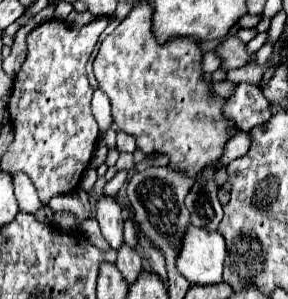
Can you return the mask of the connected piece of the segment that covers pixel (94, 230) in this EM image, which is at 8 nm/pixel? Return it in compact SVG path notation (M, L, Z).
M94 217L86 218L86 220L80 224L80 228L82 228L84 236L88 238L91 244L103 251L109 248L108 243L101 234L99 224Z

